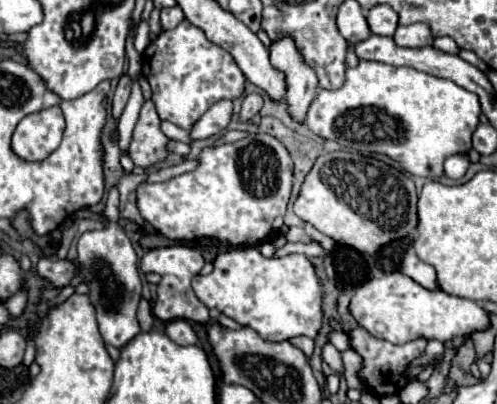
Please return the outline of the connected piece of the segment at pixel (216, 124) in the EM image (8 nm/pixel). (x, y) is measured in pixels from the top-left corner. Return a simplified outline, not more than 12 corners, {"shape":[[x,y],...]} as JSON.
{"shape":[[217,101],[191,129],[191,139],[225,131],[233,117],[231,101]]}

